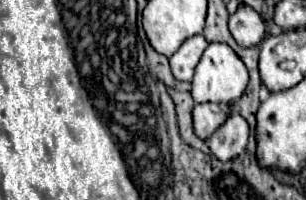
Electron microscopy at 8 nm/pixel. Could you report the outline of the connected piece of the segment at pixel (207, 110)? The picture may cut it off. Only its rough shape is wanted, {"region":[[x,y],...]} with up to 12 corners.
{"region":[[195,104],[193,130],[207,140],[227,114],[219,104]]}

